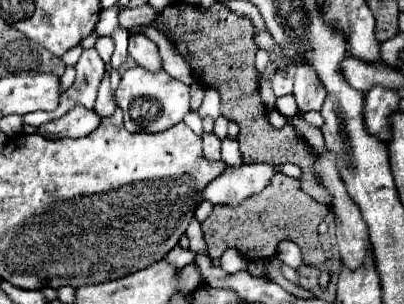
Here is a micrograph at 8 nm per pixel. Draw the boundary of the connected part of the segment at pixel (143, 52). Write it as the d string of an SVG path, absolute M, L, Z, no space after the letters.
M131 35L129 37L129 55L145 69L157 71L161 69L161 55L157 45L147 39L145 35Z

